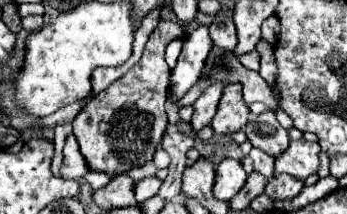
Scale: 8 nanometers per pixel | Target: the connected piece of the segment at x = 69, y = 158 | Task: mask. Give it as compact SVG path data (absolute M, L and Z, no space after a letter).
M70 133L64 143L64 163L60 167L60 173L64 179L80 179L82 173L86 173L86 163L82 161L82 153L78 153L76 137Z

